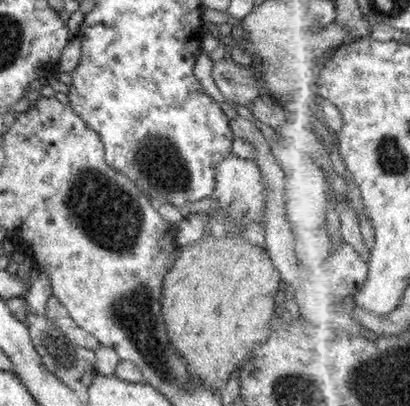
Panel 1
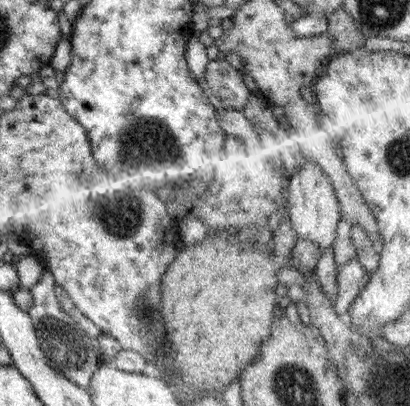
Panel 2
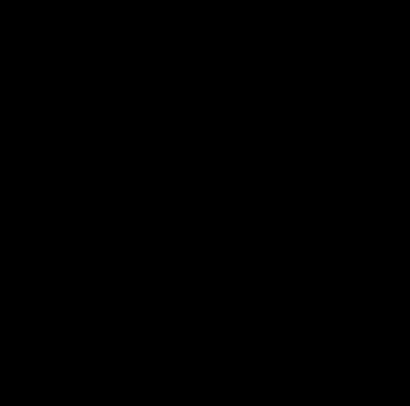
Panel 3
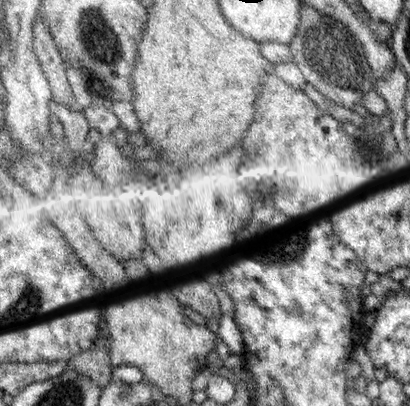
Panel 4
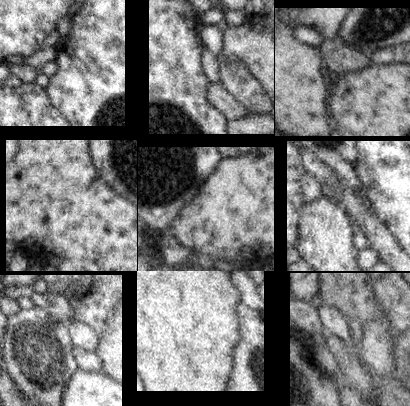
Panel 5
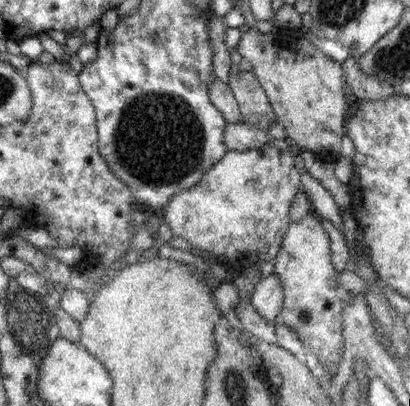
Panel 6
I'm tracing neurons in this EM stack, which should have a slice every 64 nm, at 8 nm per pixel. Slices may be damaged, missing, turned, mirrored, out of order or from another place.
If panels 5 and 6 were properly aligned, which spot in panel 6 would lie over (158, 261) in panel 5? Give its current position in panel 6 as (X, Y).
(149, 240)

